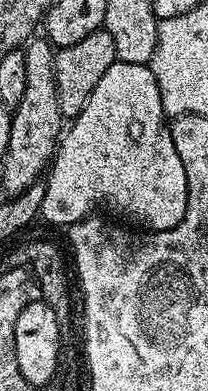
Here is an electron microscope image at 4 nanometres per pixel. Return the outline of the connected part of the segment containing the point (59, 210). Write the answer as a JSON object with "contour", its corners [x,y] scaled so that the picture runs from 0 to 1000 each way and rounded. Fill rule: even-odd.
{"contour":[[[543,161],[534,176],[476,197],[476,217],[457,217],[457,238],[438,238],[418,269],[399,269],[365,304],[288,348],[274,391],[212,460],[216,501],[192,558],[221,560],[216,570],[236,575],[346,575],[385,560],[433,558],[462,529],[529,529],[587,550],[587,563],[625,560],[601,565],[697,591],[817,591],[861,575],[899,545],[909,486],[899,442],[880,412],[861,412],[861,391],[841,391],[841,361],[813,327],[731,169]]]}

